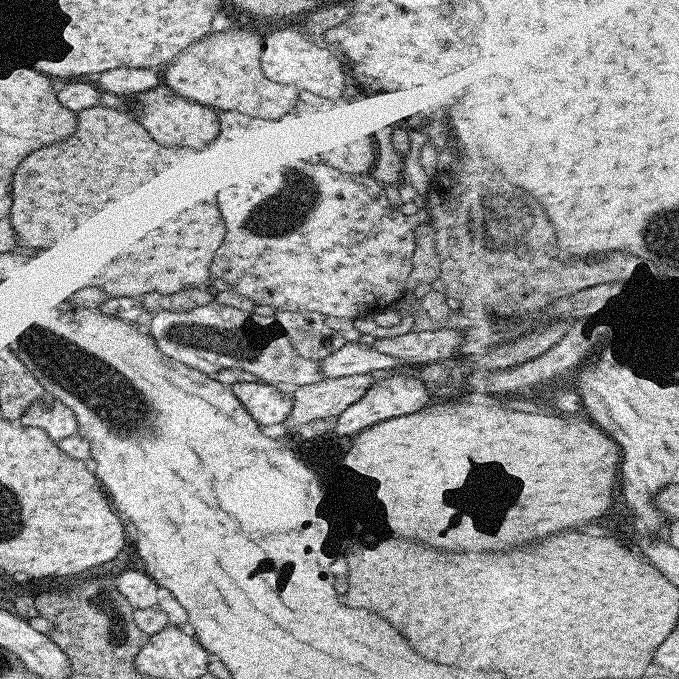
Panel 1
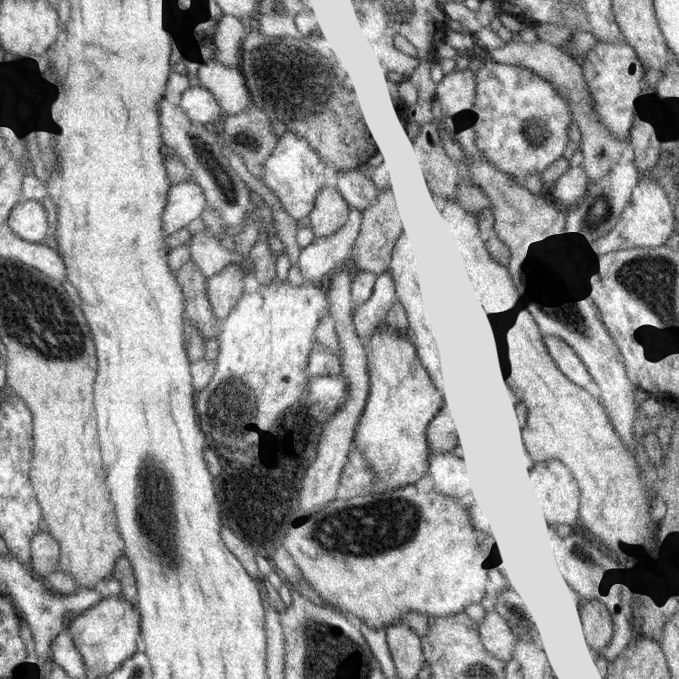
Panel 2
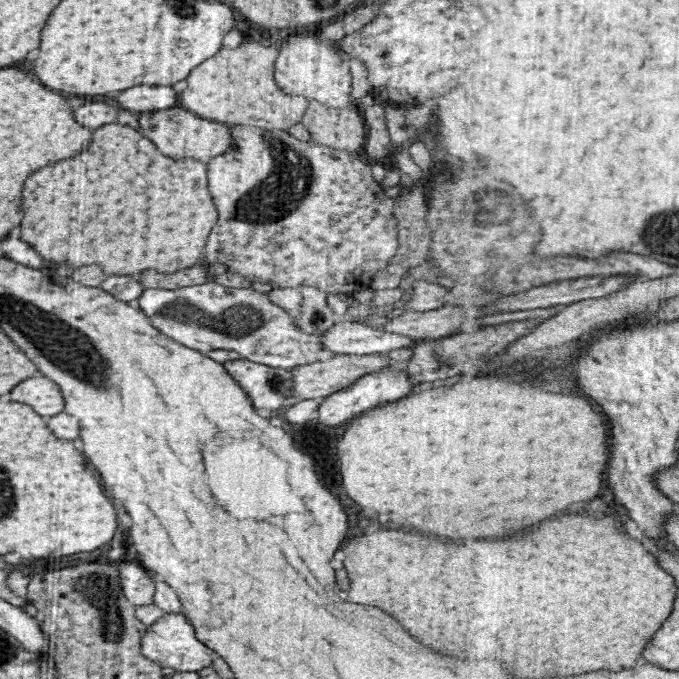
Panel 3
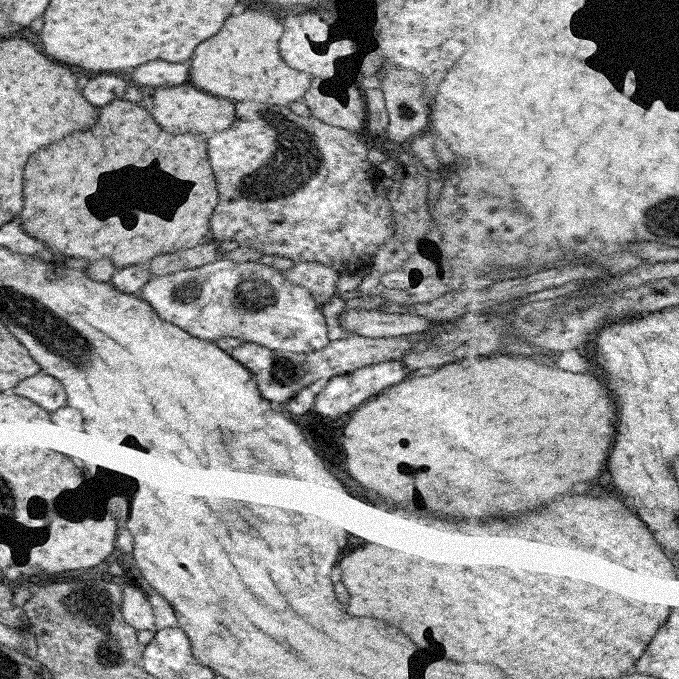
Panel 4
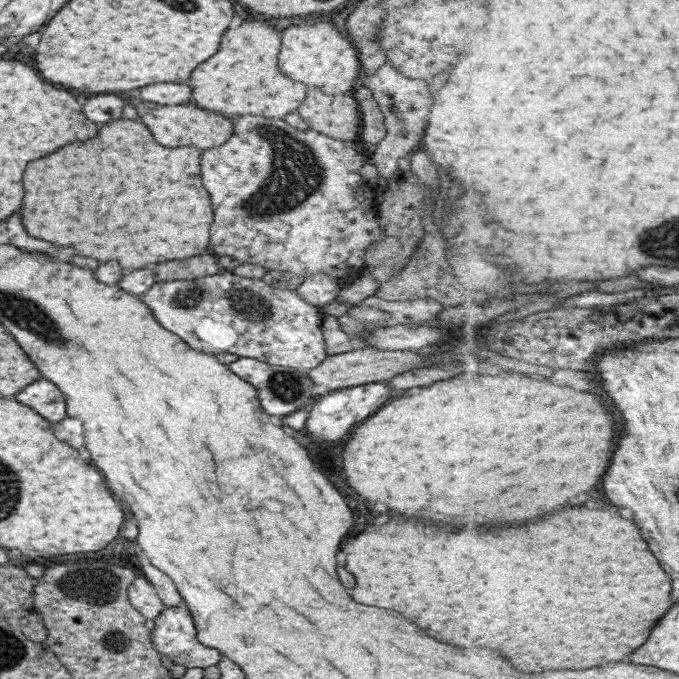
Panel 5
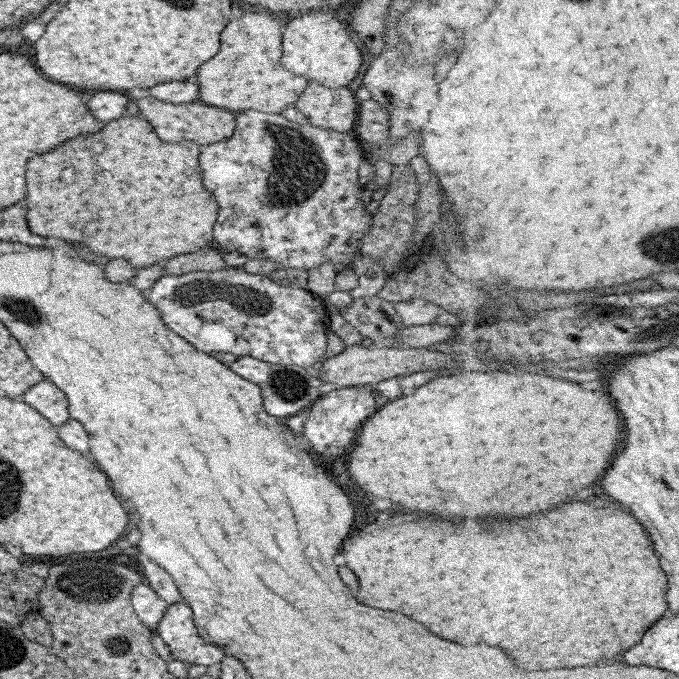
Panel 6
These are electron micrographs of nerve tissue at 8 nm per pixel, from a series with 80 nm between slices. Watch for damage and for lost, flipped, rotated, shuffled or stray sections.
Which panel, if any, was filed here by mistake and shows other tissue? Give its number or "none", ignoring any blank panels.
2

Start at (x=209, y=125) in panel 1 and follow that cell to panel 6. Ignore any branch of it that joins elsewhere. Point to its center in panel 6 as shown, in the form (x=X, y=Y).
(x=203, y=123)

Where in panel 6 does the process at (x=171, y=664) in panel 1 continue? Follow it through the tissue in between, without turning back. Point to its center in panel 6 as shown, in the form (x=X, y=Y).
(x=177, y=629)

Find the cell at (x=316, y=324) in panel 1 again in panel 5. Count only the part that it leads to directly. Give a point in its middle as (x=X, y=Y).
(x=318, y=290)

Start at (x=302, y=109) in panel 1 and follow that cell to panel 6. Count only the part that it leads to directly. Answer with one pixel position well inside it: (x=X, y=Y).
(x=335, y=109)

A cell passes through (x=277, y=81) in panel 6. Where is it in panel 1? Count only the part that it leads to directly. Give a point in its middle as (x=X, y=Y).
(x=224, y=72)

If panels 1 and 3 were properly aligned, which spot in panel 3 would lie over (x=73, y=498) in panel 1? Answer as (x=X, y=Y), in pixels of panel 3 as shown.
(x=61, y=477)

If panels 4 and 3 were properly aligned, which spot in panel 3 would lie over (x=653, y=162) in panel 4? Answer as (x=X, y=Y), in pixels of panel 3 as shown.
(x=649, y=182)

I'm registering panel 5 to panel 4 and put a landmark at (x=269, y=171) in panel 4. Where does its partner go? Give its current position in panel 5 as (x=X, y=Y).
(x=265, y=192)

